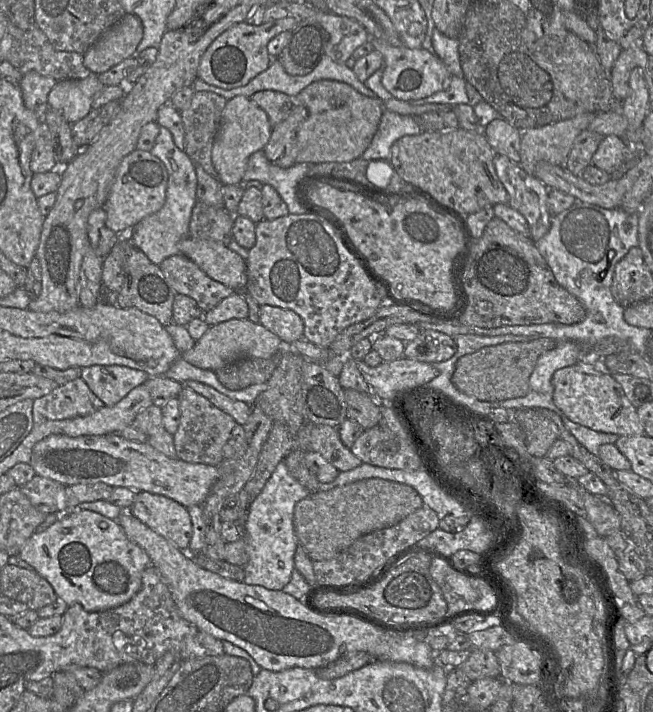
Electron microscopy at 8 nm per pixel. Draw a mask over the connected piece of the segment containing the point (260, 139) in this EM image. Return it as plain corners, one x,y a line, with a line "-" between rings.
235,96
227,100
212,148
212,162
223,184
240,184
243,181
249,157
264,150
270,139
272,125
266,112
251,98

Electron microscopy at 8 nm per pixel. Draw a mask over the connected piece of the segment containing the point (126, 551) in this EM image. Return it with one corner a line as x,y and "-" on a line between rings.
67,510
45,531
34,532
18,554
54,588
68,606
80,604
86,611
104,611
130,601
140,590
142,575
151,566
148,554
131,541
117,520
90,510

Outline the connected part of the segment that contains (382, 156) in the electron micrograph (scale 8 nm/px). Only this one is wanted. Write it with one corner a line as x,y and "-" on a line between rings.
385,109
378,129
360,158
367,162
390,159
390,149
400,138
422,133
413,116
401,115

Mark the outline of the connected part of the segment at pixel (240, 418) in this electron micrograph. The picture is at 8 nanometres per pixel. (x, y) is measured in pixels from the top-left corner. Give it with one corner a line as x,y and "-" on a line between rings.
198,381
183,384
207,398
214,406
233,417
237,424
244,426
248,421
252,407
243,401
233,400
216,389

